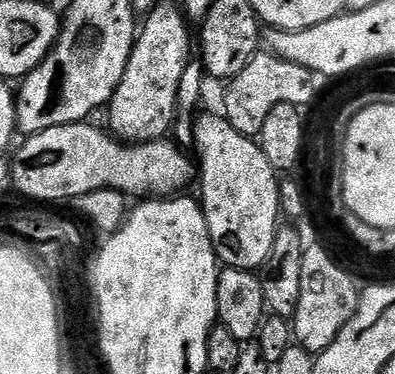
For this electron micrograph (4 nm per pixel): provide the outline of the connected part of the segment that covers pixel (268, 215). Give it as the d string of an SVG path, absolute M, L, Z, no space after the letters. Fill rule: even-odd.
M204 113L194 118L193 148L198 149L196 165L200 170L200 181L202 177L200 204L208 223L208 235L212 235L214 250L223 266L232 269L261 270L270 258L272 243L280 228L279 174L272 167L272 163L268 163L261 144L255 138L240 135L240 131L236 131L236 127L232 127L232 123L228 123L225 116L218 114L217 117L214 113Z

